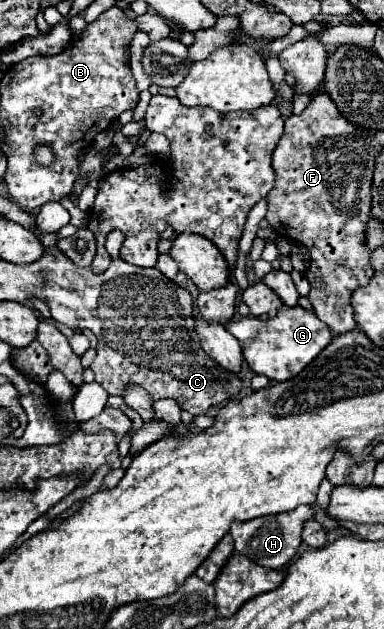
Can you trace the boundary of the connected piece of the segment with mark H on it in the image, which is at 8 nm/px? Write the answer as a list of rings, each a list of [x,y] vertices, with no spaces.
[[[297,506],[291,512],[283,512],[283,514],[275,514],[275,516],[267,516],[267,518],[255,518],[255,520],[243,522],[243,524],[233,524],[231,536],[235,540],[235,550],[259,566],[273,568],[273,570],[283,568],[285,564],[291,562],[297,548],[301,546],[299,538],[301,538],[303,524],[307,520],[313,520],[311,506]]]

